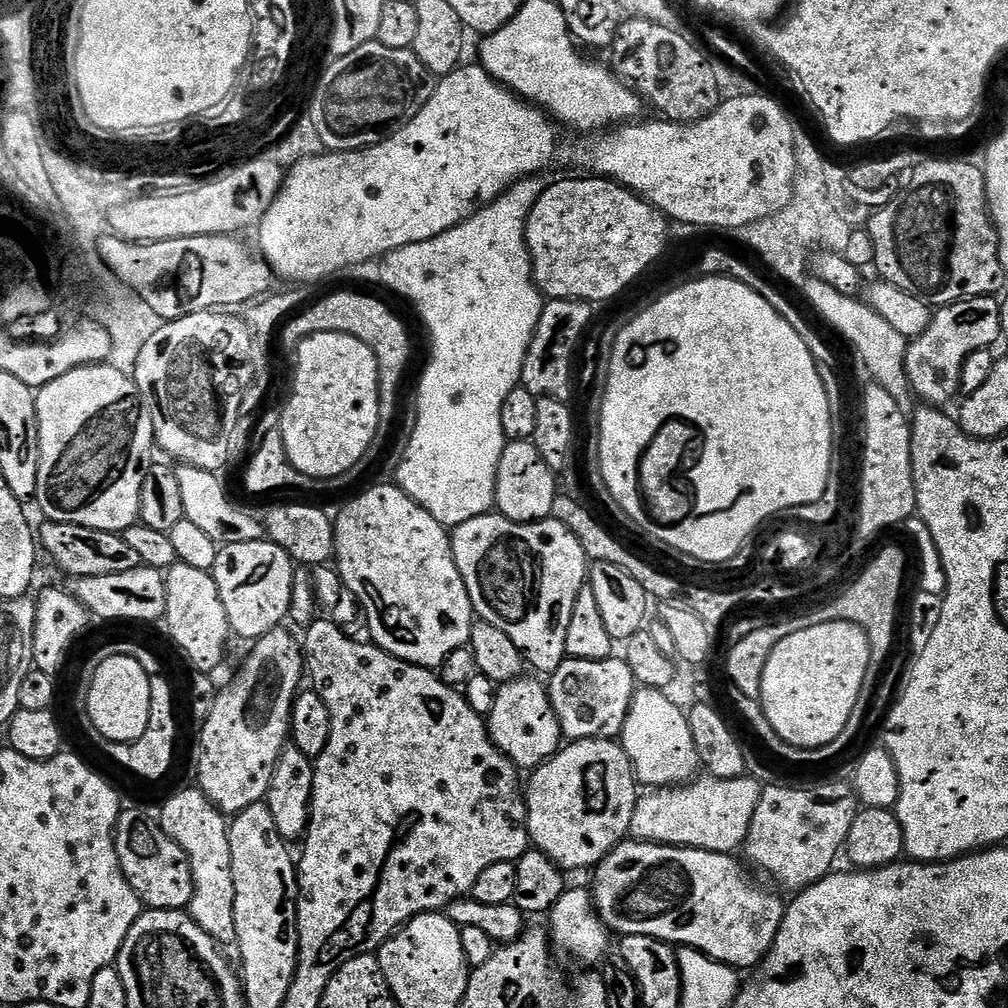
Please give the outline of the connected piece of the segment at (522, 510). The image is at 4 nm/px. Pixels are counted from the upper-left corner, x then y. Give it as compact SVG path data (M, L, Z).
M509 440L502 450L496 475L495 507L499 515L519 524L532 524L536 520L546 520L552 515L556 488L557 473L538 454L535 444L529 440Z

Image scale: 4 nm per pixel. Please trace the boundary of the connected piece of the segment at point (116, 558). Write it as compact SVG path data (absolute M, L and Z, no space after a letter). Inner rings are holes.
M53 520L41 523L41 528L38 528L38 544L41 549L44 548L48 551L48 556L61 568L62 571L68 575L68 578L75 578L77 576L109 576L110 574L122 574L126 570L134 570L135 568L141 567L140 559L138 558L138 553L132 549L131 546L125 542L123 535L114 532L103 532L102 530L94 530L93 528L87 528L86 526L78 526L77 524L71 524L70 522L54 522Z

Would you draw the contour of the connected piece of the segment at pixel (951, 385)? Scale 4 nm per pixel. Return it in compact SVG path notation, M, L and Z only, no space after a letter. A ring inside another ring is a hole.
M979 296L969 300L959 300L957 304L946 304L935 309L930 326L921 336L915 337L908 345L905 354L905 373L911 391L928 406L948 406L960 392L960 379L962 378L962 366L974 354L983 348L991 349L992 343L1000 340L1000 300L996 296Z

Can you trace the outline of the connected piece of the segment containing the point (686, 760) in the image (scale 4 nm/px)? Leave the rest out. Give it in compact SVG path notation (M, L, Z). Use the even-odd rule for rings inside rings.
M640 688L632 699L632 709L628 712L622 733L622 747L632 761L632 770L636 773L637 781L641 785L649 784L647 787L652 790L683 786L695 781L702 768L685 709L680 709L668 695L667 691L658 688Z

